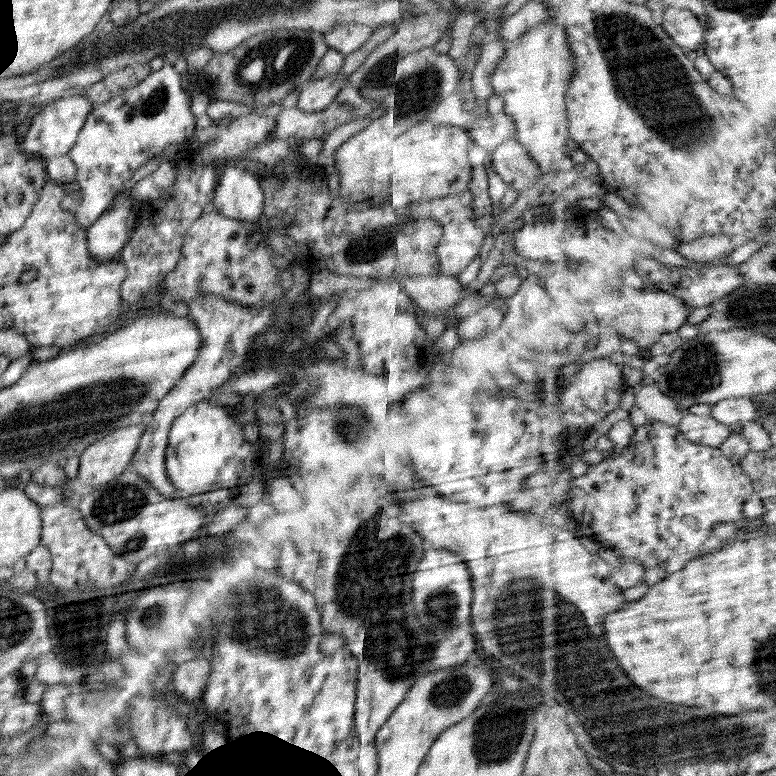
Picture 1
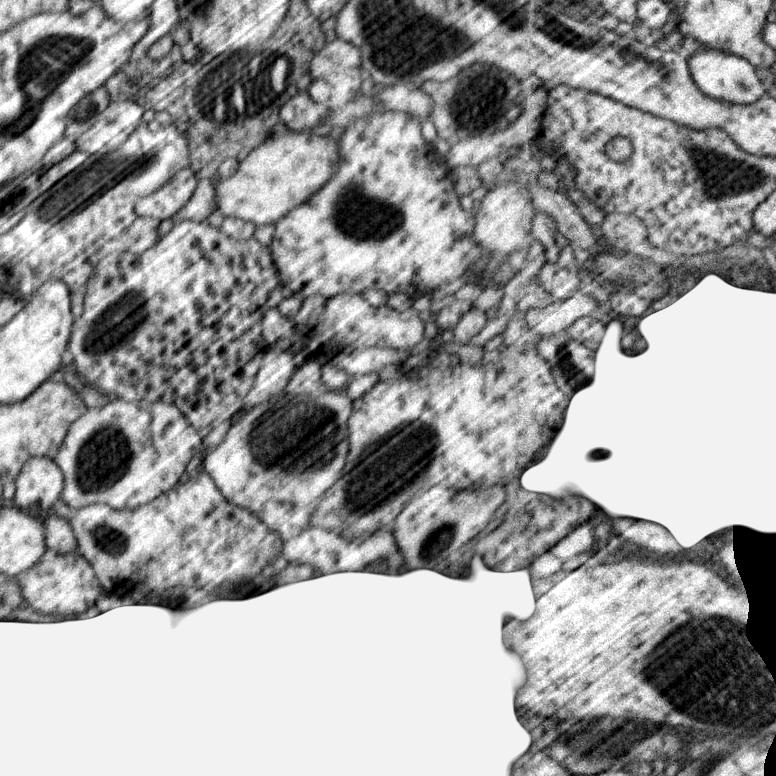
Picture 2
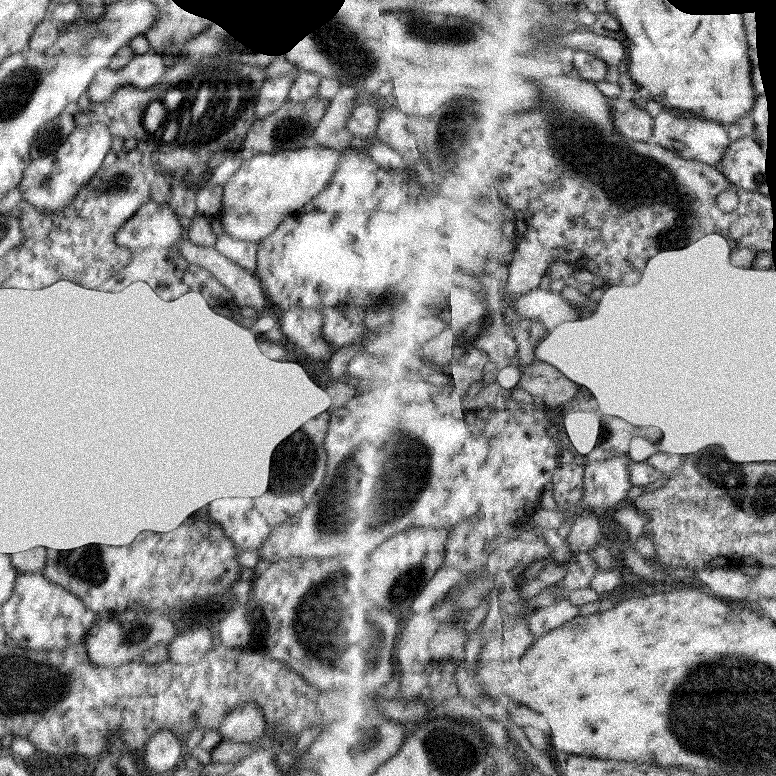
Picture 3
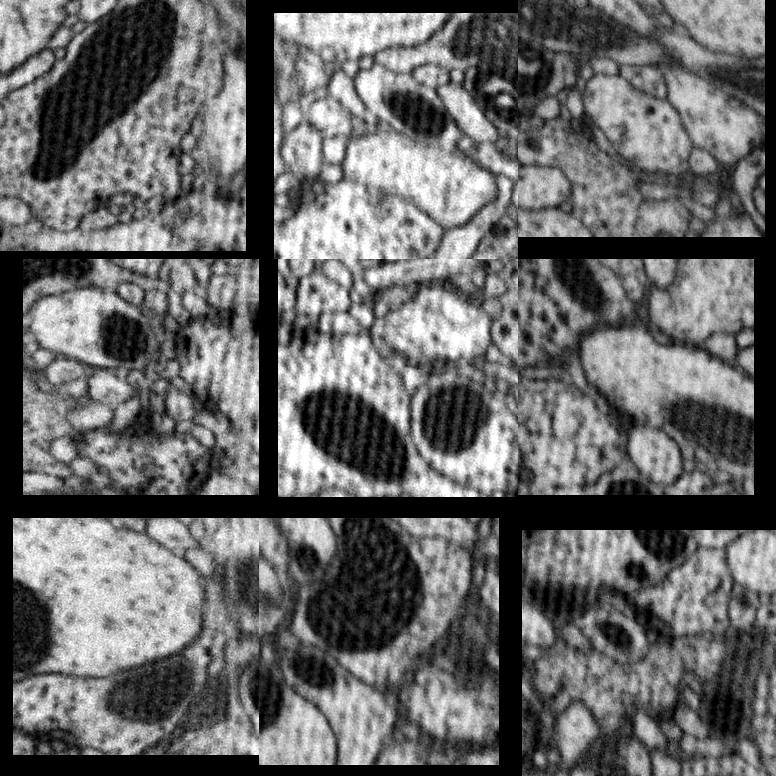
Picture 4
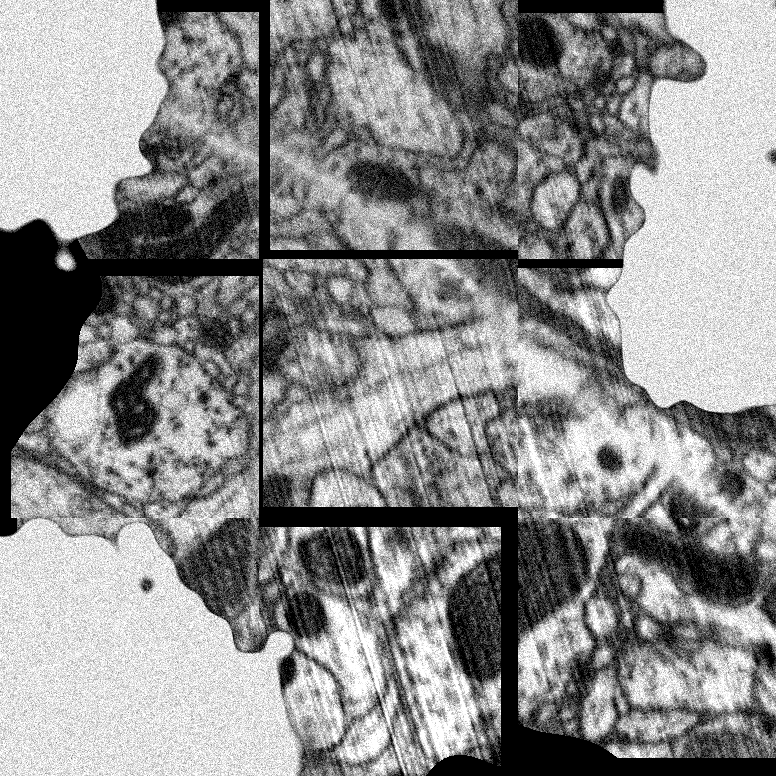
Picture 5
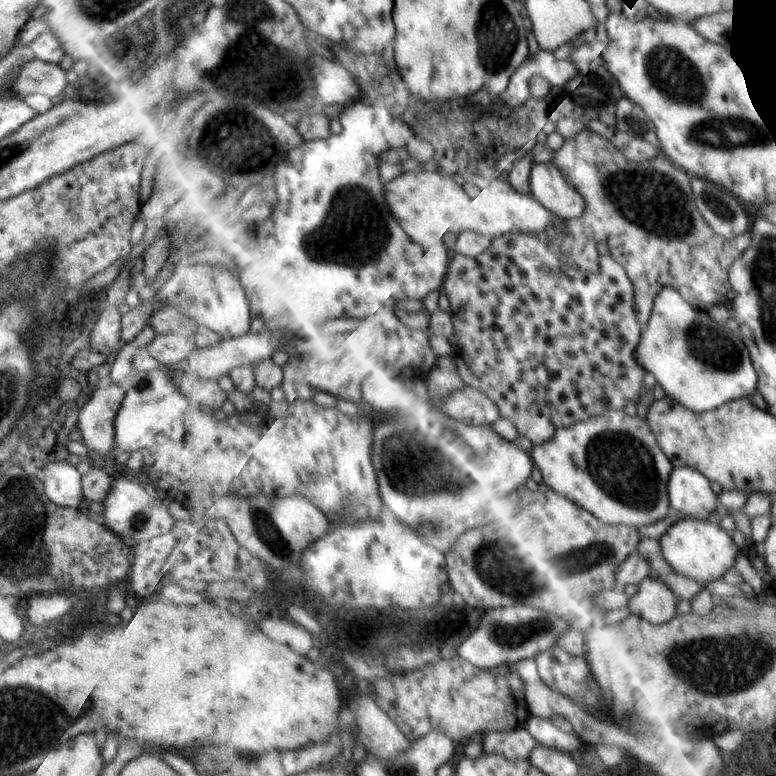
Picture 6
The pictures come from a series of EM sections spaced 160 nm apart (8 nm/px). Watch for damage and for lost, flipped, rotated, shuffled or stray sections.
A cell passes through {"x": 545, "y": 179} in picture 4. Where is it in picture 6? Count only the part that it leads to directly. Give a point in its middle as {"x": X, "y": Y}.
{"x": 547, "y": 186}

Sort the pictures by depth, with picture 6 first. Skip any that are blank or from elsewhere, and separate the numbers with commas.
6, 2, 3, 4, 1, 5

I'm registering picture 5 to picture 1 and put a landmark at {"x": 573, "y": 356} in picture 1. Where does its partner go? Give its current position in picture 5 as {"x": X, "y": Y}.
{"x": 240, "y": 295}

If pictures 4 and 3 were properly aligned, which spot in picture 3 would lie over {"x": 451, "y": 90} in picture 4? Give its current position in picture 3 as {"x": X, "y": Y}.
{"x": 269, "y": 99}

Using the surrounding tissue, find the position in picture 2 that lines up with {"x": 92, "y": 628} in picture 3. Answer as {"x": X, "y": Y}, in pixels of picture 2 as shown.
{"x": 99, "y": 599}

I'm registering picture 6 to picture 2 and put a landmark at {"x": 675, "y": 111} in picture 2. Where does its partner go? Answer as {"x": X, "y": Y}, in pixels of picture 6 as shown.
{"x": 29, "y": 167}

